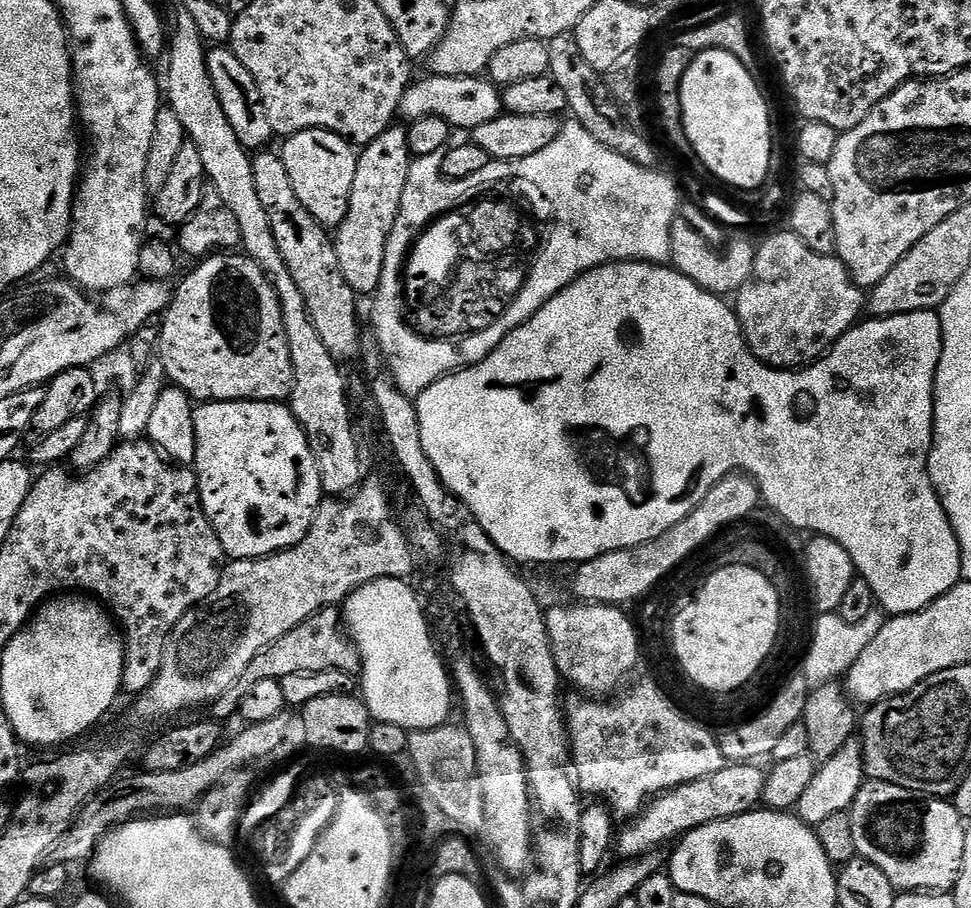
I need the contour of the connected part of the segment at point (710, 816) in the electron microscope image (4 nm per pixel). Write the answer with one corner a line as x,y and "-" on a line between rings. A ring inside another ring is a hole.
732,762
705,778
684,783
653,797
637,817
619,829
616,846
618,852
620,848
621,857
628,860
640,858
698,826
753,811
763,799
767,777
765,771
759,768
754,762

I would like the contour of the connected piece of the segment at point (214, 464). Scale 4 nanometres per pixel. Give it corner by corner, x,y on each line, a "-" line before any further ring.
214,400
204,402
196,408
194,414
194,434
196,435
194,471
196,481
200,483
200,501
204,507
206,518
212,523
222,542
225,557
232,560
257,560
263,556
273,556
276,552
293,548
298,542
302,542
302,538
306,538
306,534
314,522
314,514
318,510
320,501
325,499
326,493
316,456
308,444
308,435
304,433
304,428
287,403
274,400

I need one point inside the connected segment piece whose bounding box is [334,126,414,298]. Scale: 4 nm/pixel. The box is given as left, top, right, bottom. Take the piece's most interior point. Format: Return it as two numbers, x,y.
382,166

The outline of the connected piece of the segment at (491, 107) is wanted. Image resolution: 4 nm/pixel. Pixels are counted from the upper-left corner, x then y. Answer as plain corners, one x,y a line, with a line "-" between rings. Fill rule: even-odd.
425,75
425,80
417,79
409,83
402,94
399,115
411,122
423,116
446,118
453,129
471,130
482,126
482,122
490,122
490,118
501,115
502,92
497,85
480,76
433,76

